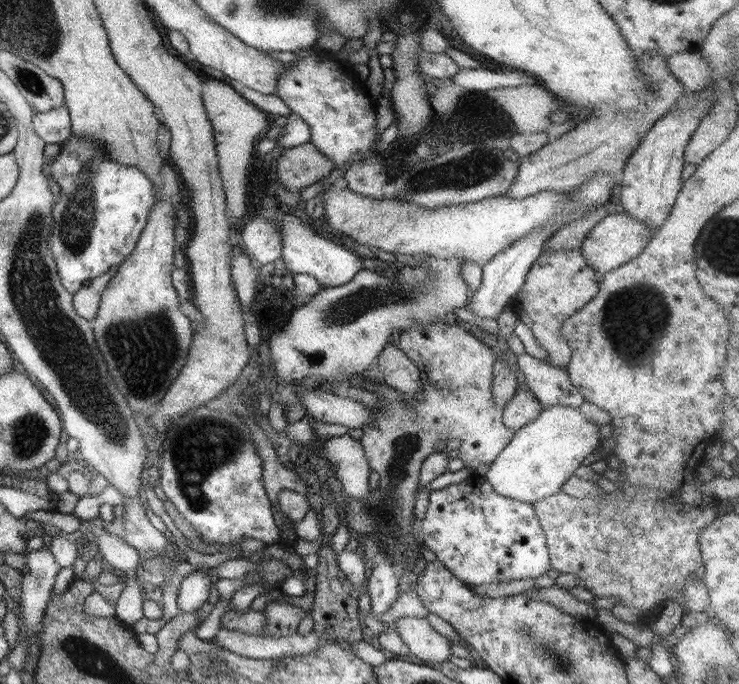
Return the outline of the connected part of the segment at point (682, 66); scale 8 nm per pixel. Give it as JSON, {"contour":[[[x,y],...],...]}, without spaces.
{"contour":[[[679,52],[668,57],[667,61],[672,74],[686,91],[701,90],[713,78],[711,66],[698,52]]]}

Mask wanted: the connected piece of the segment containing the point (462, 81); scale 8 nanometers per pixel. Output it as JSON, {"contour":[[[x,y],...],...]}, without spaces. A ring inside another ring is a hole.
{"contour":[[[485,67],[461,69],[451,78],[458,86],[462,86],[464,92],[484,92],[498,88],[517,87],[520,85],[539,85],[535,78],[521,70],[506,69],[502,72],[492,71]]]}

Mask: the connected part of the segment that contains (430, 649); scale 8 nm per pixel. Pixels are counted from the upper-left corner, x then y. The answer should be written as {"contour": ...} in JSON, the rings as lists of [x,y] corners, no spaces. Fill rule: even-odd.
{"contour":[[[400,617],[393,628],[414,656],[433,663],[448,661],[451,654],[449,641],[434,629],[426,618]]]}

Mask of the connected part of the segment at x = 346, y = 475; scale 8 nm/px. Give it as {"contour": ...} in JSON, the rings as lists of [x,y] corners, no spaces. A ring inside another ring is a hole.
{"contour":[[[350,436],[329,438],[323,442],[319,455],[330,462],[346,495],[353,499],[367,497],[372,468],[361,441]]]}

